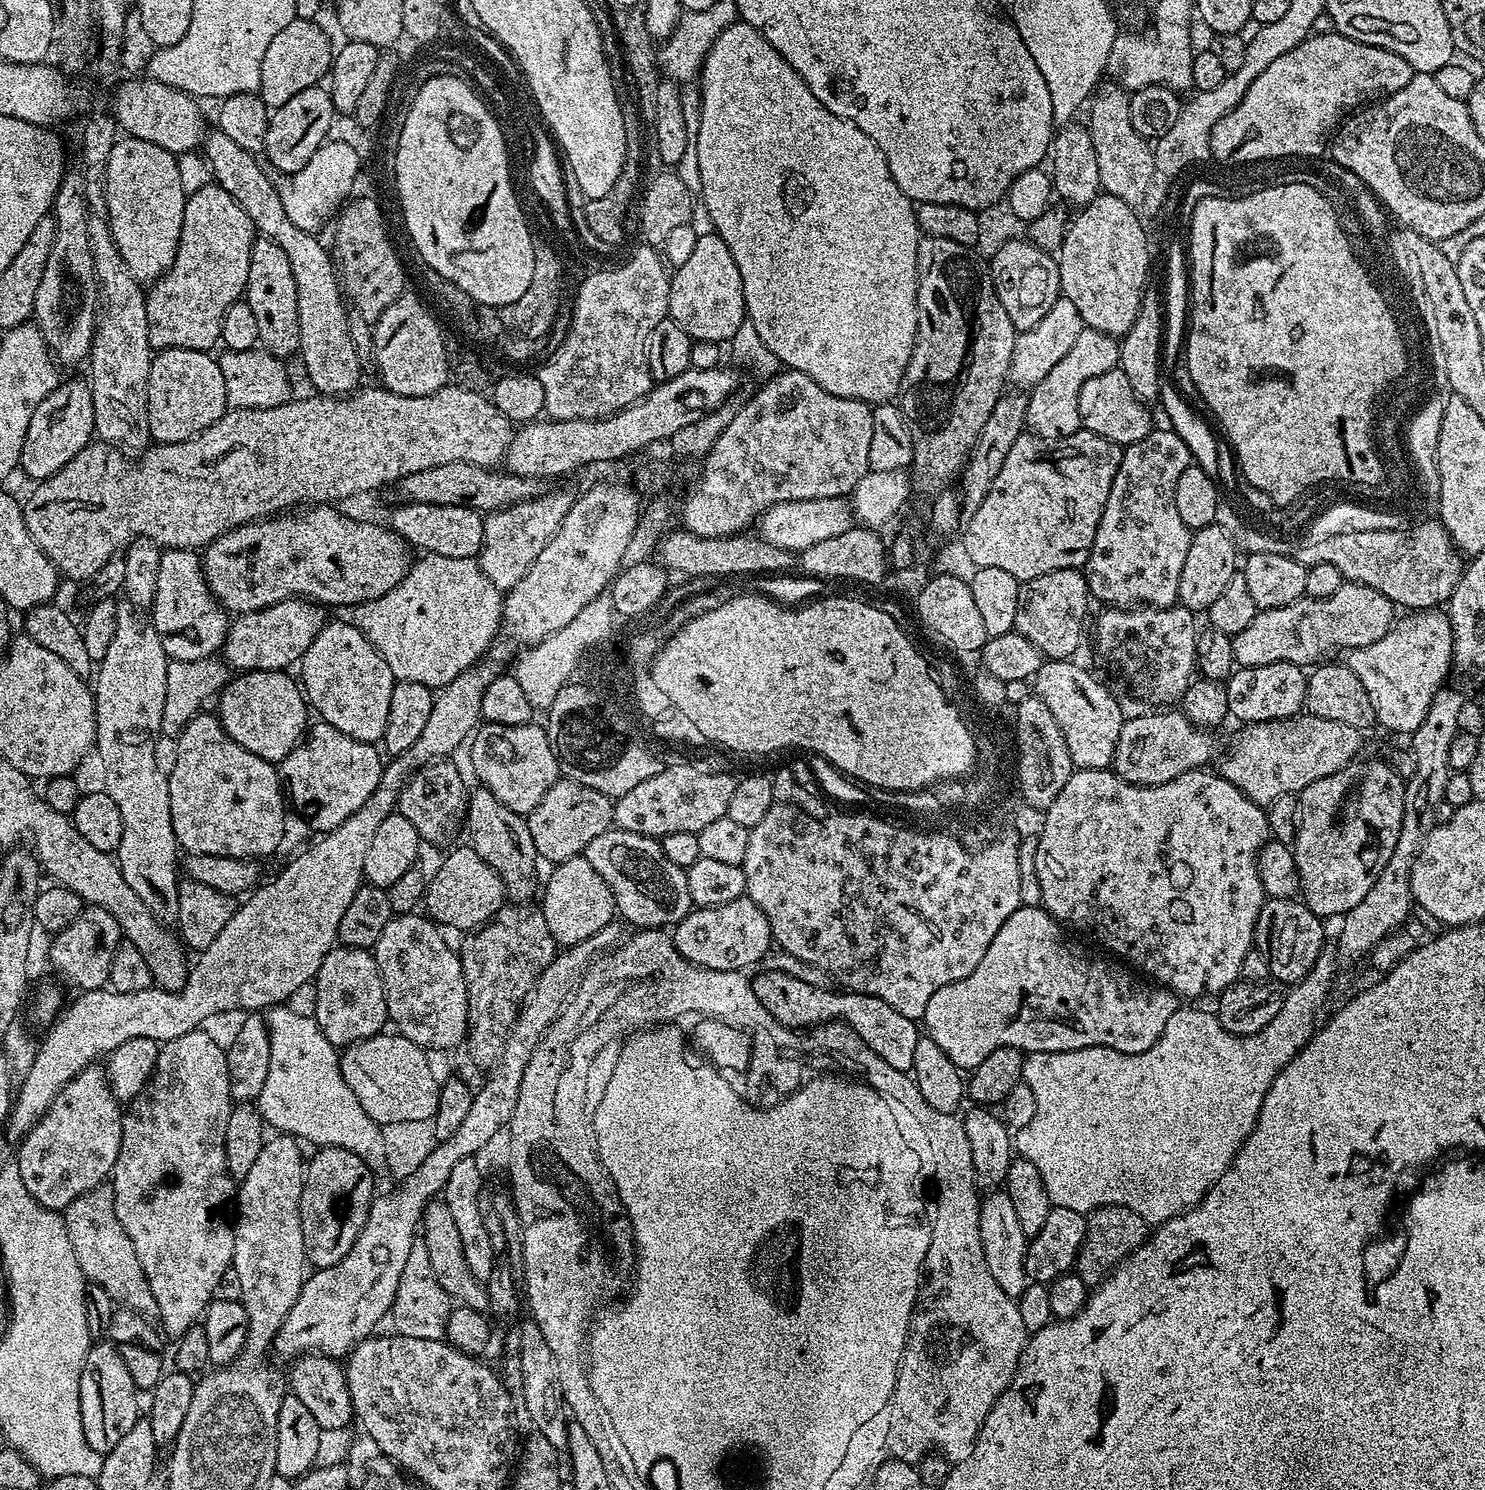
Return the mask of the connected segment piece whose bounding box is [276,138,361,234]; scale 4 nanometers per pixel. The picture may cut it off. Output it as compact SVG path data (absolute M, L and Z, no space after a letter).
M331 139L325 141L321 147L314 152L310 161L302 170L291 173L289 176L281 177L276 183L279 198L286 207L286 214L290 222L300 230L317 233L320 228L337 215L343 204L351 197L351 190L358 182L360 175L360 155L355 150L350 150L345 140Z

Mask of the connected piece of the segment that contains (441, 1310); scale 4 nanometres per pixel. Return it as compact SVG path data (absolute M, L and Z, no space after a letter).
M418 1236L411 1243L409 1257L406 1258L405 1269L402 1270L398 1291L392 1303L390 1322L392 1320L395 1326L393 1329L397 1335L402 1337L441 1340L445 1337L445 1328L453 1307L454 1302L434 1275L424 1239Z

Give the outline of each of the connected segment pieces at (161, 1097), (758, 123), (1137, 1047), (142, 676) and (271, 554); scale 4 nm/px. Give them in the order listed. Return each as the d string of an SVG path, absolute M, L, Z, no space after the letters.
M199 1028L190 1031L189 1034L182 1034L179 1038L167 1040L161 1045L158 1062L151 1078L144 1089L133 1097L127 1107L123 1109L122 1146L118 1150L116 1166L110 1177L111 1186L116 1191L114 1210L118 1214L118 1222L122 1222L122 1230L126 1230L126 1234L130 1234L130 1238L134 1242L134 1254L138 1254L138 1262L142 1262L142 1270L150 1282L150 1294L154 1294L156 1303L155 1315L160 1316L159 1327L165 1337L173 1336L173 1338L181 1337L189 1327L195 1325L203 1317L204 1309L217 1295L216 1287L223 1282L224 1275L229 1275L234 1254L233 1225L230 1223L230 1216L224 1213L224 1207L228 1203L228 1207L233 1203L238 1192L237 1181L232 1179L226 1166L226 1122L230 1122L234 1101L231 1096L225 1047L222 1044L220 1046L214 1037L204 1031L205 1029Z
M743 22L731 24L729 28L722 30L722 34L718 34L715 42L709 46L708 53L704 56L698 73L698 91L700 94L698 105L700 117L695 121L698 126L698 134L694 137L694 143L698 150L698 170L702 173L702 203L704 203L705 210L708 211L709 218L712 219L713 226L716 227L713 228L715 235L720 236L722 242L726 242L726 246L730 246L730 254L734 257L734 266L738 266L738 274L742 274L742 294L744 295L744 311L747 320L752 323L754 330L758 330L762 342L766 342L766 346L770 350L774 350L774 354L779 358L785 369L801 372L810 378L814 378L814 382L818 382L818 386L822 386L822 390L826 390L830 394L838 394L842 398L862 400L865 404L873 406L891 401L899 393L902 374L910 362L910 354L914 350L914 342L916 341L918 246L922 233L916 221L914 202L906 194L902 194L898 182L894 182L894 178L890 174L890 166L886 162L882 150L878 150L875 142L866 134L862 134L862 130L858 130L858 126L854 126L854 122L838 118L838 114L826 110L826 106L822 106L822 102L818 102L818 98L814 98L810 86L806 86L806 82L802 82L798 70L794 70L794 66L790 66L790 62L786 62L786 58L782 58L782 54L778 54L778 50L774 50L774 46L770 46L770 42L766 42L766 38L758 30L754 30L754 26Z
M1021 906L1018 910L1014 910L1014 914L1010 914L1010 918L1006 918L1006 922L1002 922L1002 930L998 930L998 934L994 934L994 938L990 942L990 950L986 950L982 962L978 962L974 971L950 986L942 986L942 990L938 990L938 994L934 994L930 998L930 1006L926 1006L922 1024L923 1027L928 1027L925 1028L926 1035L934 1042L938 1042L938 1046L942 1046L942 1050L946 1050L950 1062L954 1062L961 1070L971 1070L978 1066L978 1062L983 1062L989 1054L994 1054L994 1050L999 1048L1016 1048L1019 1052L1027 1054L1030 1052L1069 1052L1070 1050L1086 1050L1094 1046L1102 1046L1110 1050L1118 1050L1122 1054L1142 1054L1142 1050L1150 1050L1150 1046L1154 1046L1154 1042L1158 1042L1166 1022L1170 1022L1170 1014L1174 1014L1177 1010L1178 997L1176 993L1171 992L1169 988L1153 986L1151 983L1145 982L1135 971L1129 970L1123 963L1117 962L1107 955L1104 955L1105 957L1095 956L1094 953L1087 952L1080 944L1068 945L1063 931L1065 932L1065 929L1060 921L1055 920L1044 907Z
M127 602L117 603L116 608L117 629L94 676L94 752L100 755L100 768L104 771L103 791L114 798L122 814L122 842L114 853L122 878L161 922L172 922L178 914L178 845L170 818L168 777L162 774L156 759L170 661L155 626L145 617L143 620Z
M308 506L303 510L292 510L287 514L276 514L271 518L253 520L251 524L239 524L238 527L231 528L229 532L222 534L213 544L203 549L202 567L204 577L210 586L210 590L216 595L216 599L220 601L220 605L232 614L262 610L266 606L274 606L283 600L295 600L297 598L307 598L321 606L329 606L328 604L355 606L365 604L367 600L382 598L382 594L394 590L394 586L398 586L403 582L408 572L412 571L414 567L414 549L412 545L402 539L397 532L392 531L391 527L384 525L383 528L382 525L371 524L368 520L351 520L350 517L343 516L338 509L339 507L336 506Z

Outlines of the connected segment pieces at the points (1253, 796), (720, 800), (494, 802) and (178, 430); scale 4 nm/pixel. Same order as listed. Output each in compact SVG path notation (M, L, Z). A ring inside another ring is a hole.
M1301 714L1288 720L1271 720L1257 724L1244 724L1241 732L1218 756L1218 775L1226 778L1246 798L1255 804L1267 806L1281 794L1299 794L1310 782L1338 774L1351 760L1361 755L1365 733L1343 722L1330 722L1326 718Z
M672 764L661 767L654 778L646 778L627 794L615 797L612 806L612 822L615 827L662 838L666 834L678 834L681 830L701 832L710 822L718 822L728 814L730 797L734 794L737 777L728 772L703 772L692 764Z
M483 786L471 789L466 813L467 831L472 831L470 847L496 871L504 883L504 895L512 902L528 902L532 895L537 895L536 864L538 857L534 850L534 838L530 838L530 826L521 813L510 810L490 794ZM520 900L520 901L516 901Z
M165 348L153 355L148 383L148 417L155 443L191 440L221 420L227 411L226 378L222 378L220 362L215 355L189 348Z

